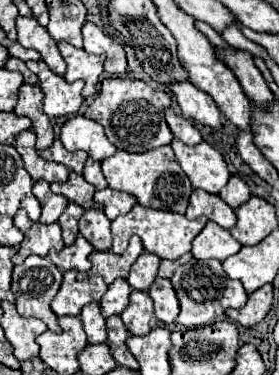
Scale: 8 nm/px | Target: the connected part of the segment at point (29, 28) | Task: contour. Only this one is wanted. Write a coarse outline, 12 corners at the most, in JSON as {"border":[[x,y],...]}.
{"border":[[17,18],[17,42],[63,76],[57,42],[35,18]]}

